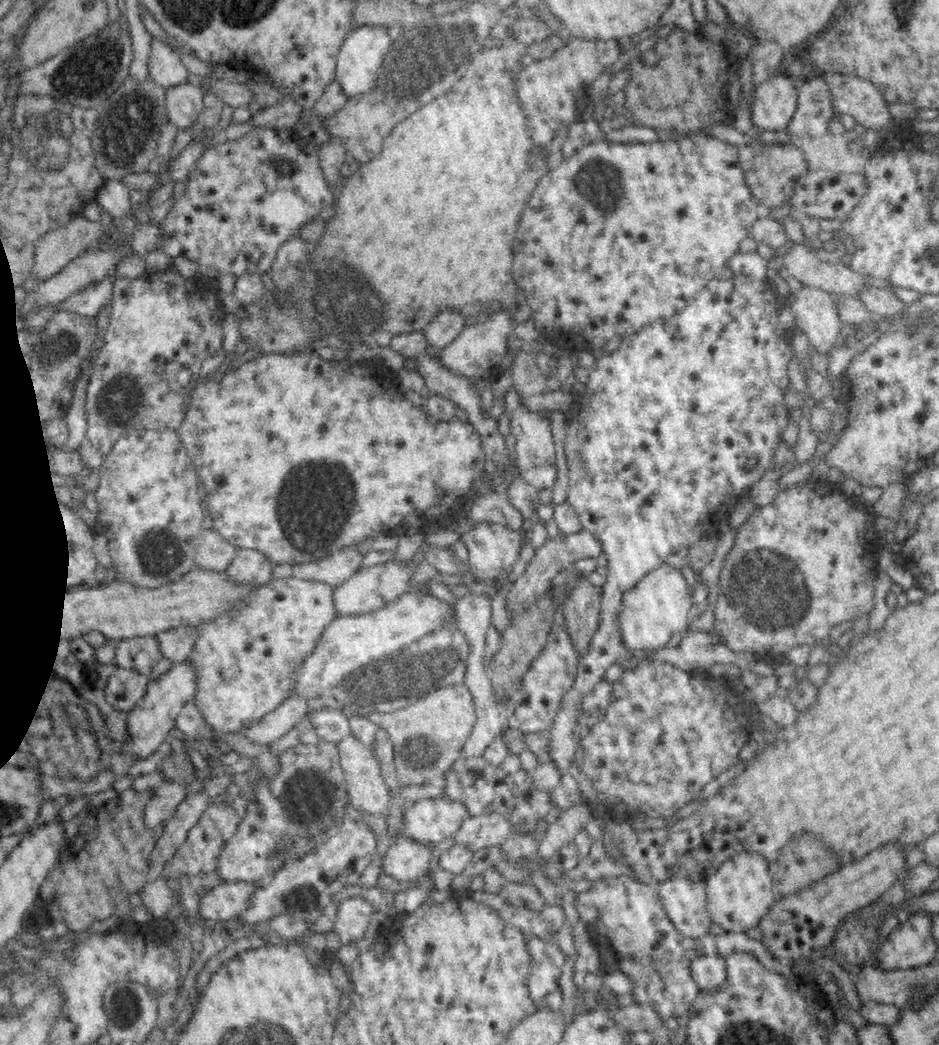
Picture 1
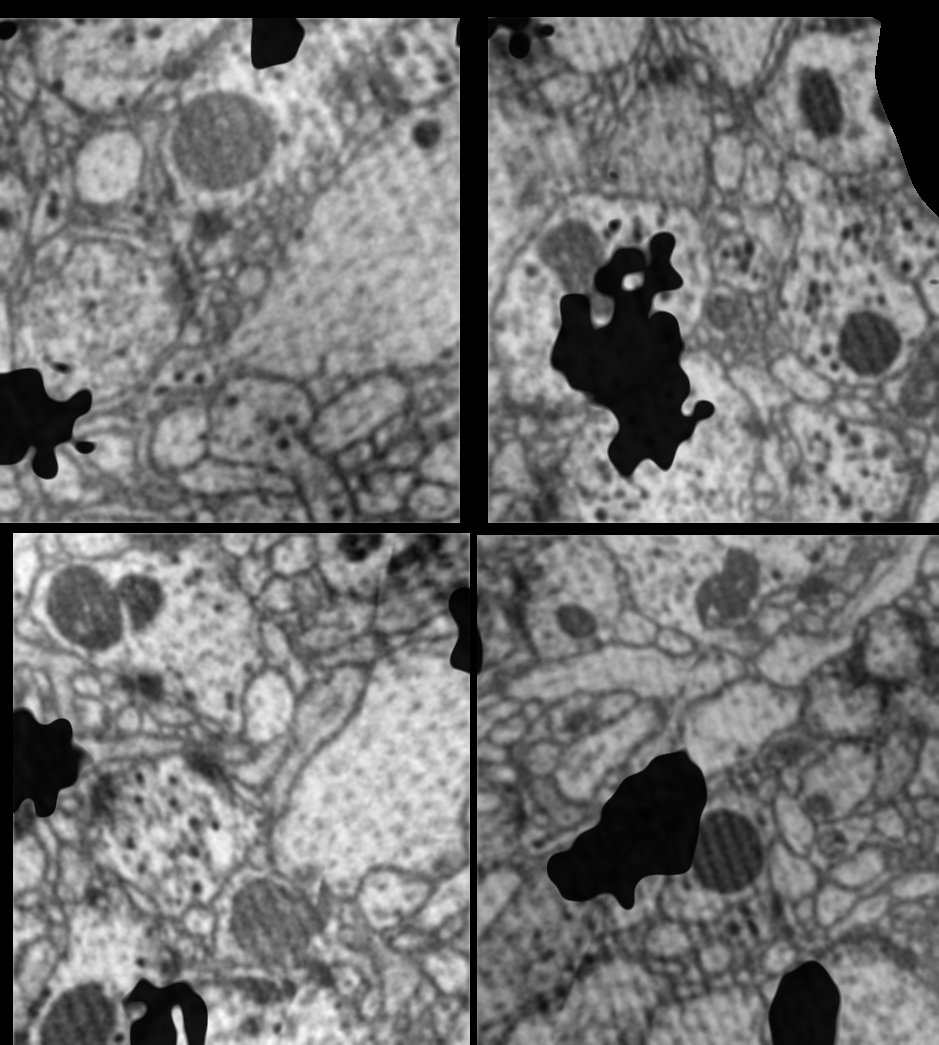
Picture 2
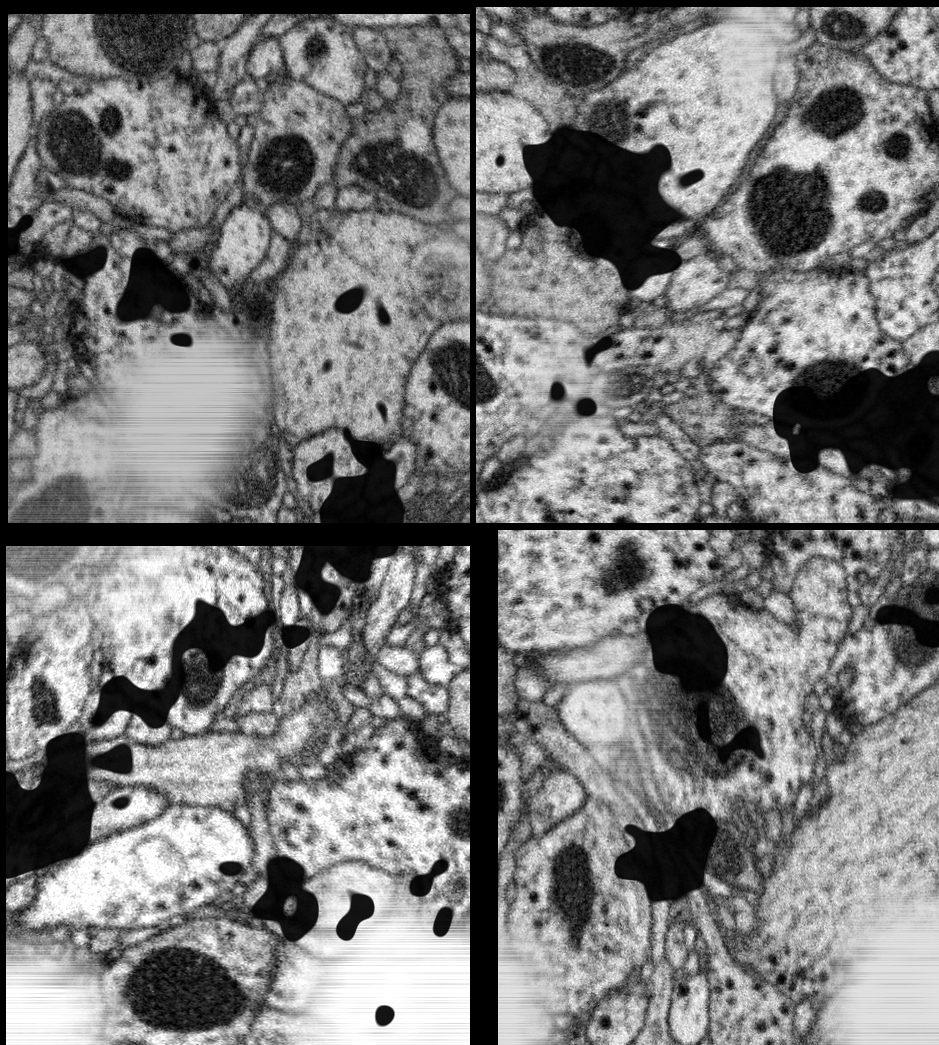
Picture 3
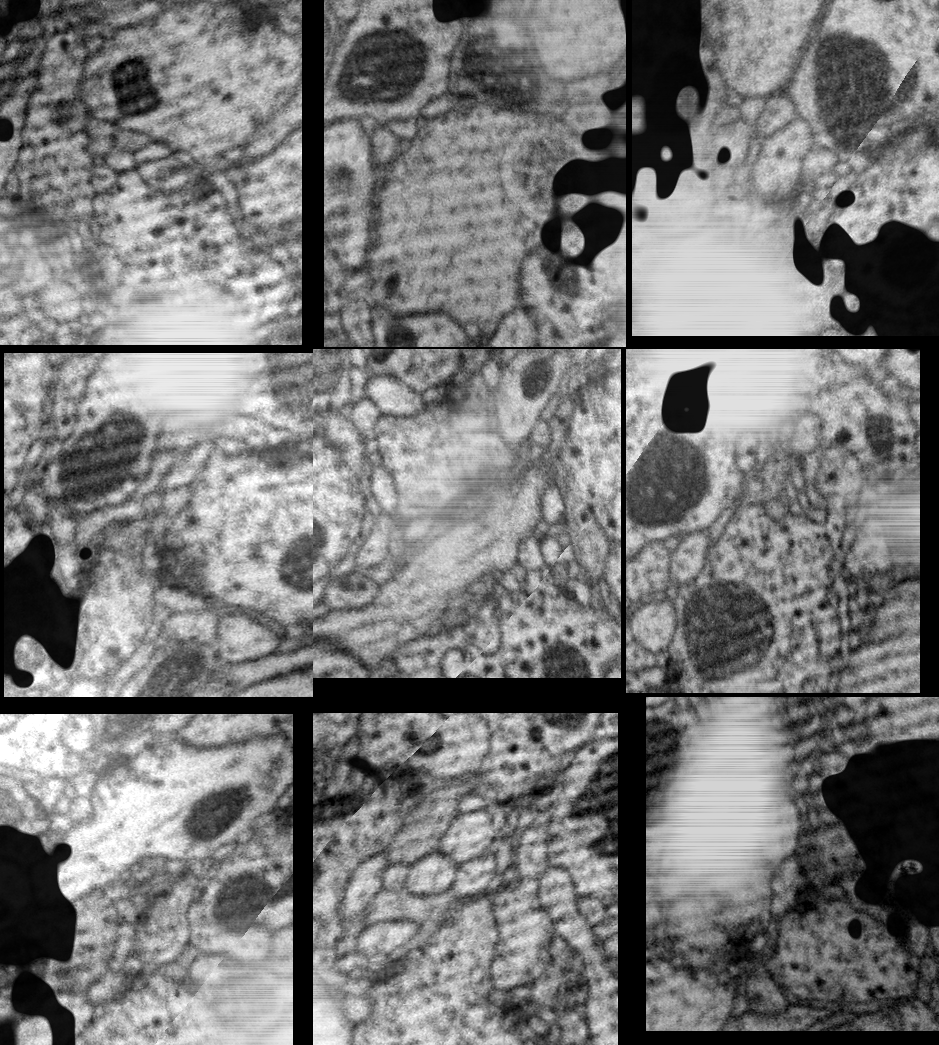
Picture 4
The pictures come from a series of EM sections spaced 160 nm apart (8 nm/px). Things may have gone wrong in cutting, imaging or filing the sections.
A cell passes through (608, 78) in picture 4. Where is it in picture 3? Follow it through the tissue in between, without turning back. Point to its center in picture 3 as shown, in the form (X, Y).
(464, 208)

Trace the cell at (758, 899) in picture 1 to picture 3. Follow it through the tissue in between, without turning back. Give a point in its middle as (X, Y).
(689, 1017)

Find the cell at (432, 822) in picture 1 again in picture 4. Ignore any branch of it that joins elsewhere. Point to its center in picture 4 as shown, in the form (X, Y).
(468, 837)

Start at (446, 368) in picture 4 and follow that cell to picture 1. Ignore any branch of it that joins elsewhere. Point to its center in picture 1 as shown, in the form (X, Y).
(445, 327)

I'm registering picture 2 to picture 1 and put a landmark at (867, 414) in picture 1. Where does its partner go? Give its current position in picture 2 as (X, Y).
(811, 506)

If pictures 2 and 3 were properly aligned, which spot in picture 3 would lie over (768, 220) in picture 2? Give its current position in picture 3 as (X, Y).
(705, 314)

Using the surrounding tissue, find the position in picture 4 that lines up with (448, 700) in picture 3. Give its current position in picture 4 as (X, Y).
(574, 562)

